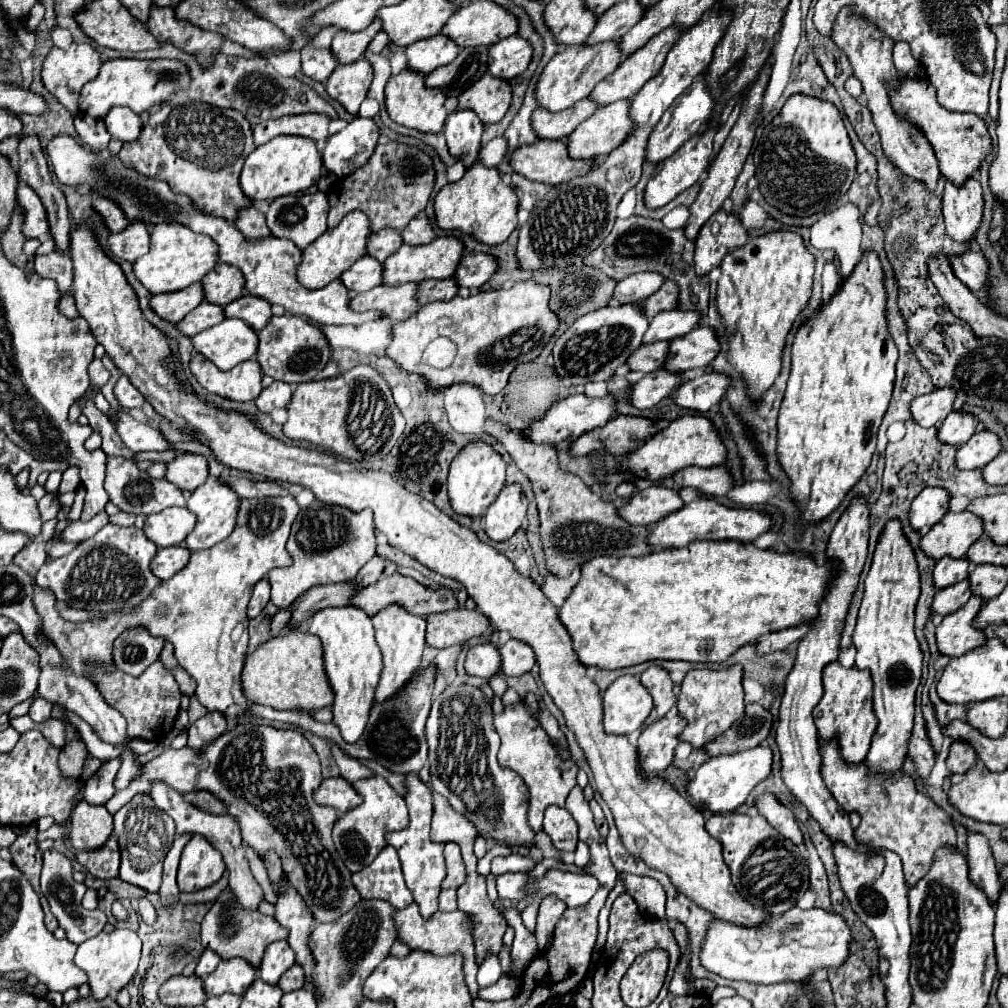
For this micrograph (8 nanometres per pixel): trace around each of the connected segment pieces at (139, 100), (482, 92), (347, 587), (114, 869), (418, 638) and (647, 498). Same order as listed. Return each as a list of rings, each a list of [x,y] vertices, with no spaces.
[[[111,58],[99,68],[97,78],[87,82],[79,92],[79,112],[93,118],[105,118],[113,106],[127,106],[135,114],[149,110],[151,106],[161,106],[165,98],[177,90],[189,86],[187,68],[177,60],[131,60],[131,58]]]
[[[483,76],[457,98],[457,108],[473,110],[483,124],[499,122],[511,104],[511,86],[505,80]]]
[[[327,584],[327,586],[315,586],[307,590],[301,598],[297,598],[291,606],[293,624],[303,624],[309,620],[311,612],[317,612],[319,608],[329,608],[329,606],[345,606],[349,604],[351,596],[357,590],[351,584]]]
[[[69,834],[63,836],[67,850],[75,856],[75,860],[85,866],[95,878],[99,880],[111,880],[117,878],[119,874],[119,862],[121,862],[121,854],[119,854],[119,844],[115,834],[111,834],[111,838],[107,840],[107,844],[103,844],[103,848],[95,848],[91,852],[79,852],[77,848],[71,846]]]
[[[387,606],[383,612],[375,614],[371,620],[375,626],[377,644],[383,654],[383,674],[381,674],[381,680],[377,686],[375,700],[383,702],[383,700],[389,700],[391,696],[397,696],[403,690],[403,686],[409,684],[411,676],[415,676],[415,672],[419,672],[421,656],[423,656],[423,648],[425,648],[425,626],[427,624],[423,618],[405,612],[401,606]]]
[[[651,486],[641,492],[635,492],[623,506],[617,508],[617,512],[621,520],[627,520],[627,524],[653,526],[657,520],[669,516],[681,506],[683,502],[677,490],[669,490],[663,486]]]

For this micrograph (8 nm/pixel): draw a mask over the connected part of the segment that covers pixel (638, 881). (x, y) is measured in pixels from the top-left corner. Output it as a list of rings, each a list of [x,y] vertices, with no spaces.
[[[621,874],[627,892],[637,900],[639,910],[651,918],[665,916],[665,892],[663,886],[653,878],[641,878],[633,874]]]

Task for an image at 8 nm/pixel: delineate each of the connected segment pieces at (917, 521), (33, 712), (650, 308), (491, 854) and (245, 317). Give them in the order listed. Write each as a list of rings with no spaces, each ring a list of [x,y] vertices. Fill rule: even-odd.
[[[943,488],[921,490],[909,508],[909,524],[913,530],[937,524],[949,506],[949,494]]]
[[[37,696],[37,698],[33,700],[31,708],[29,708],[29,716],[31,716],[31,720],[35,720],[35,722],[49,720],[49,718],[51,718],[51,708],[53,708],[51,702],[47,702],[47,700],[43,700],[41,696]]]
[[[665,280],[663,286],[655,294],[645,298],[639,306],[641,306],[643,314],[647,316],[647,320],[651,320],[661,310],[673,310],[675,302],[677,302],[677,286],[669,280]]]
[[[498,844],[489,850],[486,855],[478,860],[477,871],[480,875],[486,877],[491,868],[485,868],[485,866],[490,866],[491,861],[496,856],[507,856],[513,852],[513,848],[504,844]]]
[[[243,294],[239,300],[233,300],[223,310],[227,318],[239,318],[253,330],[261,330],[271,318],[271,306],[265,300],[247,294]]]

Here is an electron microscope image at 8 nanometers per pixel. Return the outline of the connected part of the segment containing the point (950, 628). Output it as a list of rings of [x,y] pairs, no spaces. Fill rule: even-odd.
[[[971,596],[963,608],[959,608],[957,612],[953,612],[951,616],[945,616],[941,620],[941,624],[935,630],[937,648],[941,654],[955,658],[955,656],[963,656],[965,652],[983,644],[985,634],[981,630],[973,628],[973,624],[971,624],[973,618],[977,616],[981,604],[983,604],[981,598]]]

